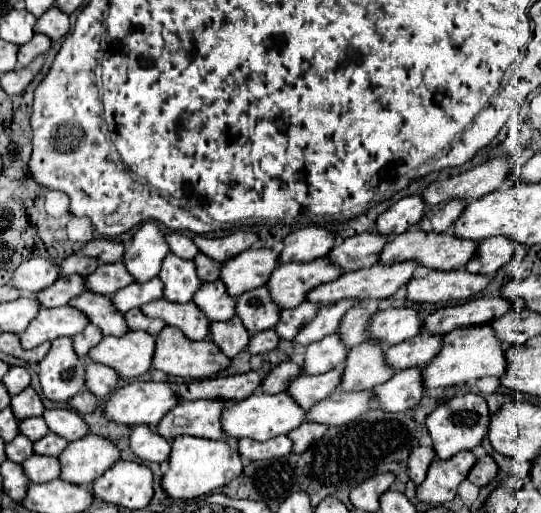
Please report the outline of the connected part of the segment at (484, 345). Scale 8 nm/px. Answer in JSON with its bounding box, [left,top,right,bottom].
[423,324,503,392]

